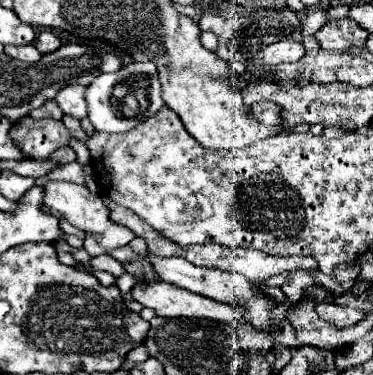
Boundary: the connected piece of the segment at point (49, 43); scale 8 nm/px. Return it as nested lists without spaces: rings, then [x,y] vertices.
[[[49,30],[41,32],[41,34],[37,36],[37,40],[35,40],[35,48],[37,48],[41,54],[55,52],[59,46],[61,46],[61,40],[59,40],[53,32],[49,32]]]

